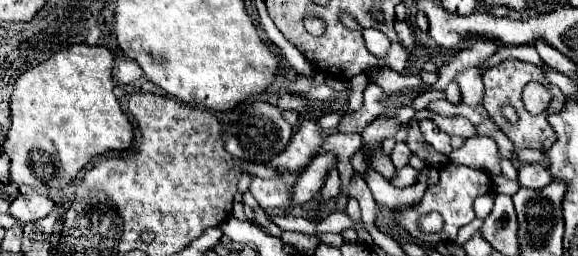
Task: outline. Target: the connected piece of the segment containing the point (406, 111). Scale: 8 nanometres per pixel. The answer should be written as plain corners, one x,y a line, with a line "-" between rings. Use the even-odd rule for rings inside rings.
403,107
389,117
379,115
369,127
365,127
365,131
361,135
363,135
363,145
367,147
367,157
371,157
373,149
377,149
385,137
393,137
399,131
399,127
403,123
409,123
413,117
415,117
415,109

